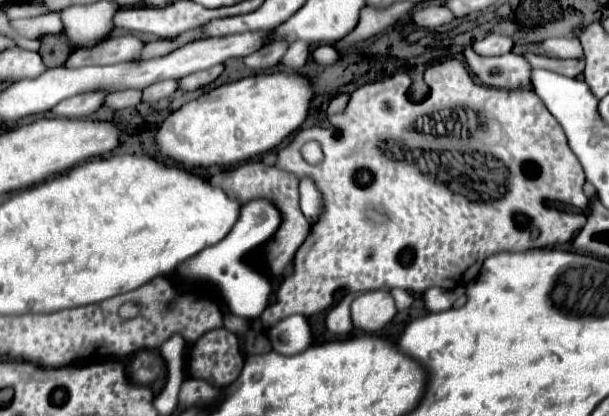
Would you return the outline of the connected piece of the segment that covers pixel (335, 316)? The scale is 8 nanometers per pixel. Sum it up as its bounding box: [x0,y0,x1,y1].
[325,299,353,337]

